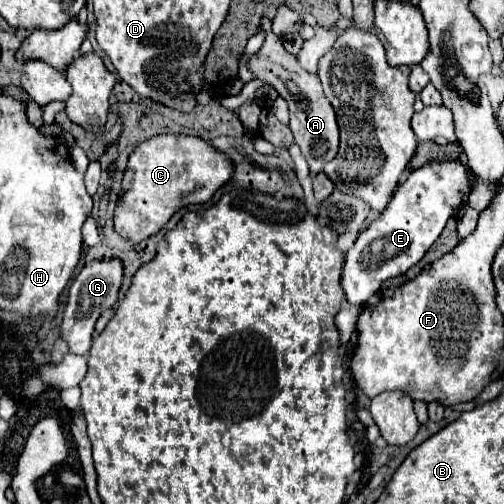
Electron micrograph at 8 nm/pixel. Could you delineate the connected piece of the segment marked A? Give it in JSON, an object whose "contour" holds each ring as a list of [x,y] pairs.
{"contour":[[[262,19],[260,28],[266,32],[266,39],[260,52],[248,60],[248,66],[256,78],[272,84],[276,88],[276,92],[288,102],[290,128],[294,132],[294,140],[300,146],[300,150],[310,166],[310,174],[318,174],[324,168],[324,164],[328,164],[336,156],[336,150],[338,150],[336,114],[332,110],[332,104],[328,102],[328,98],[322,92],[318,76],[300,68],[296,58],[284,50],[282,40],[272,32],[270,20]]]}

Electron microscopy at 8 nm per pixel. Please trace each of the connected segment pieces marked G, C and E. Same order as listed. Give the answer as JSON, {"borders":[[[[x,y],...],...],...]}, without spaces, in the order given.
{"borders":[[[[108,258],[108,260],[92,260],[88,262],[82,272],[76,276],[76,280],[70,286],[68,304],[64,310],[64,322],[62,322],[62,338],[68,342],[70,352],[74,354],[88,354],[92,344],[92,332],[94,324],[100,318],[100,314],[108,308],[112,308],[118,300],[118,290],[122,286],[124,276],[124,264],[120,258]]],[[[160,134],[144,140],[128,158],[122,180],[122,196],[114,216],[116,232],[136,244],[142,242],[144,238],[156,234],[180,208],[200,204],[200,194],[202,202],[208,202],[220,186],[232,180],[232,172],[232,160],[198,136]]],[[[430,160],[398,184],[388,208],[356,240],[346,254],[342,288],[354,306],[362,306],[378,292],[386,278],[402,276],[442,234],[450,216],[468,204],[468,168],[460,160]]]]}

